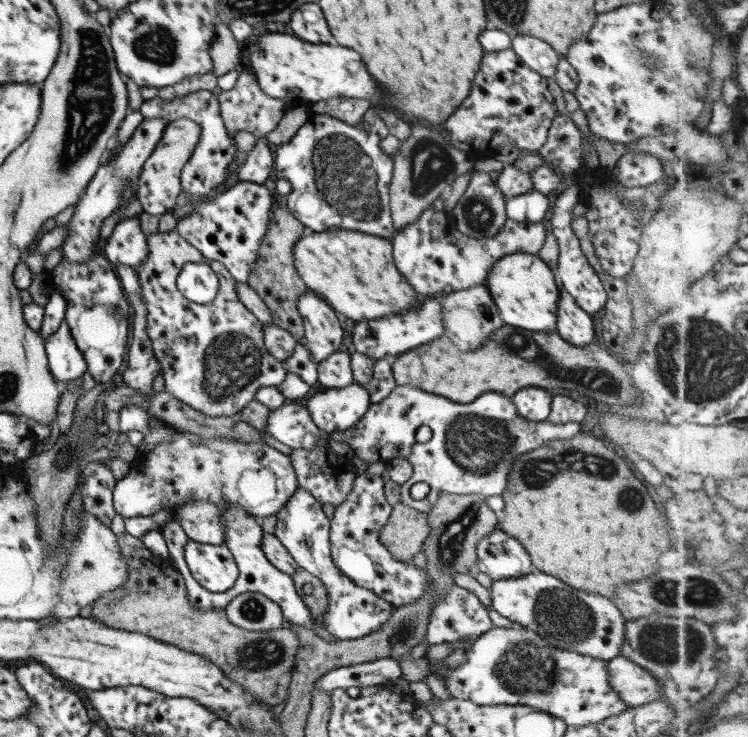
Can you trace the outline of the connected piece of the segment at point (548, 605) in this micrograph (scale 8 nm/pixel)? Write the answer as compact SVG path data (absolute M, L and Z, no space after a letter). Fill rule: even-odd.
M537 572L495 580L488 589L493 610L513 624L533 630L549 645L581 653L599 660L620 655L626 620L612 602L603 596L569 588L556 577Z

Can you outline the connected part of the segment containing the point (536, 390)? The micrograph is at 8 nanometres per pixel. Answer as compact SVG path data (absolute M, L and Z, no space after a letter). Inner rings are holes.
M523 387L512 394L512 403L519 416L533 422L544 421L550 413L552 394L539 387Z

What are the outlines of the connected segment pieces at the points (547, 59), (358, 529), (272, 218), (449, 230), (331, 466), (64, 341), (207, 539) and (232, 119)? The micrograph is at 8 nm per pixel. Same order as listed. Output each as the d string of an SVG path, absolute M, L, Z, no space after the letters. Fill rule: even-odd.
M516 34L510 39L510 48L525 65L533 69L537 74L543 75L546 80L550 76L554 76L560 56L540 38L528 34Z
M364 471L356 477L357 508L335 508L333 517L328 520L331 560L352 584L368 589L393 608L407 607L429 592L433 584L427 581L423 569L410 564L410 557L394 556L380 542L380 528L386 523L391 508L384 497L384 482L380 475Z
M276 194L274 197L272 209L269 211L267 231L265 231L264 237L258 246L257 258L252 264L252 270L248 274L245 283L259 295L263 304L269 309L272 323L289 332L299 342L304 335L304 328L301 317L296 309L296 302L300 294L303 294L306 286L293 266L292 250L294 242L299 237L304 236L306 231L303 225L286 209L282 200L283 197L279 197Z
M429 206L417 221L401 228L390 242L395 268L421 295L447 295L484 282L491 265L502 256L513 253L536 254L543 244L545 230L541 222L525 223L505 220L497 234L489 238L471 238L455 229L453 214Z
M322 432L315 448L311 450L305 450L303 448L291 449L288 457L297 479L297 486L309 491L309 494L319 504L331 504L336 507L349 494L355 473L351 462L346 456L338 455L329 449L327 438L331 438L330 433Z
M64 320L58 324L53 334L44 340L44 351L49 372L58 382L81 378L86 371L86 363Z
M187 499L177 510L174 519L178 521L187 538L201 544L223 544L224 524L217 506L202 500Z
M242 61L238 66L238 77L231 90L221 91L216 96L218 101L218 110L220 118L225 126L225 130L232 136L237 131L251 132L255 138L263 138L268 132L274 131L278 126L285 111L284 108L288 103L281 99L275 99L266 96L259 89L259 85L255 82L254 72L247 67L247 62Z

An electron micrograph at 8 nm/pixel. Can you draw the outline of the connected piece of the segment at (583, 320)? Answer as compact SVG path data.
M560 288L556 304L556 333L573 346L586 346L593 340L596 317L579 308L568 292Z

